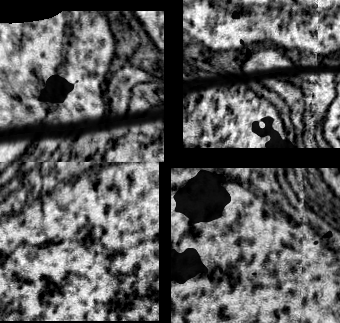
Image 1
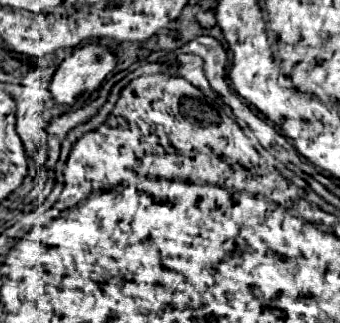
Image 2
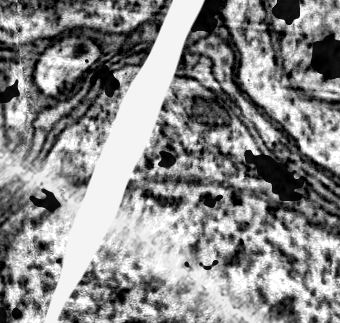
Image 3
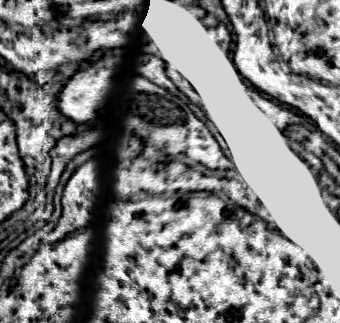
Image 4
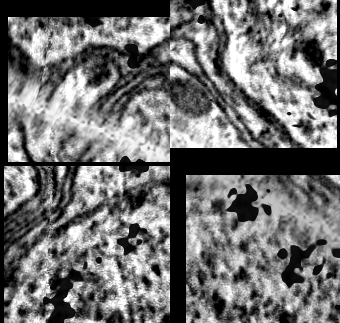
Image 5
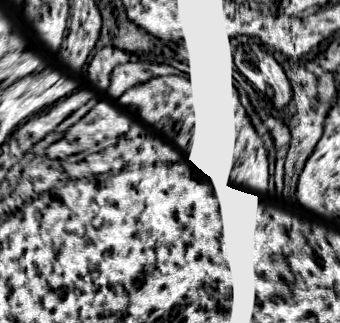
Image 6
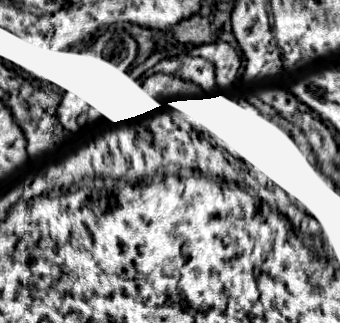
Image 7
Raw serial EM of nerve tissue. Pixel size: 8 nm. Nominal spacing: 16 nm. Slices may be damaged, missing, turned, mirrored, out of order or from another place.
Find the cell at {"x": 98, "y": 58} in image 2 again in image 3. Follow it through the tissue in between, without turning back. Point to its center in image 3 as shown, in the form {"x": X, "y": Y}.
{"x": 65, "y": 62}

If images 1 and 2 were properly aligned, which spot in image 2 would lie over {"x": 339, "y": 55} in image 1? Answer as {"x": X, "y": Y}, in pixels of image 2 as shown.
{"x": 15, "y": 58}

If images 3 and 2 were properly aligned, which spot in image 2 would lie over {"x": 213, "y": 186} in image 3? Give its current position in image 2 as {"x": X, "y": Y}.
{"x": 209, "y": 187}

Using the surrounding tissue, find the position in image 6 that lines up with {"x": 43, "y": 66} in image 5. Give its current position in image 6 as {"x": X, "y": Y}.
{"x": 295, "y": 58}

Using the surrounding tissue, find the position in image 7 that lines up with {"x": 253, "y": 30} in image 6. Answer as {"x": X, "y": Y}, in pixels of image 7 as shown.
{"x": 105, "y": 20}

